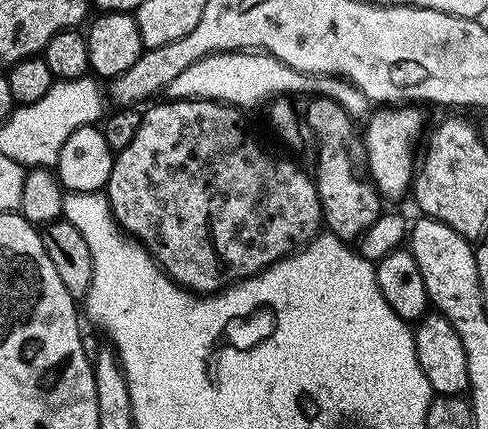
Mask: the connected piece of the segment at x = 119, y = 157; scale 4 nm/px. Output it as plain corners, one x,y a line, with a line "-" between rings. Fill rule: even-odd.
161,99
150,104
141,114
139,131
135,139
131,139
128,147
123,147
113,159
111,175
107,186
107,196
110,203
110,211
117,224
129,234
130,237
138,240
145,249
152,255
154,261
165,270
166,275
190,293
208,295
220,293
222,289
229,288
237,281
248,277
254,277
262,273
267,267
271,267
276,261
284,257
290,257
298,249
305,248
318,233
322,232
323,222
321,220
321,204
317,194
317,183
312,176
309,177
289,157
280,157
269,149
261,146
261,141
249,130
245,117
240,108
235,105
227,105
219,101
203,101
200,99

